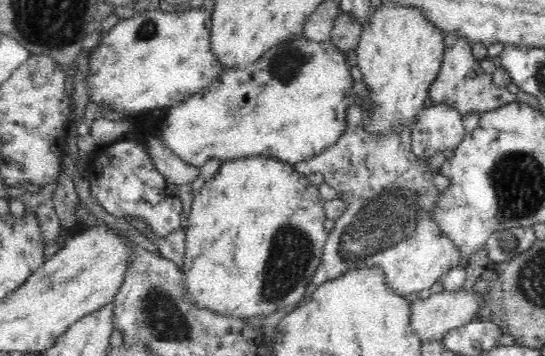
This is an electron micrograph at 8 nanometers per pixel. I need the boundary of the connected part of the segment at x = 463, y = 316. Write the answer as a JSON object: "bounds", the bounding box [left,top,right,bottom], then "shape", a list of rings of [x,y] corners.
{"bounds":[412,286,488,340],"shape":[[[462,286],[458,291],[446,291],[431,294],[426,299],[420,299],[416,296],[412,299],[412,328],[416,330],[416,334],[424,340],[437,339],[442,340],[443,337],[452,329],[462,327],[472,322],[480,314],[480,309],[488,303],[486,296],[478,290],[464,289]]]}

